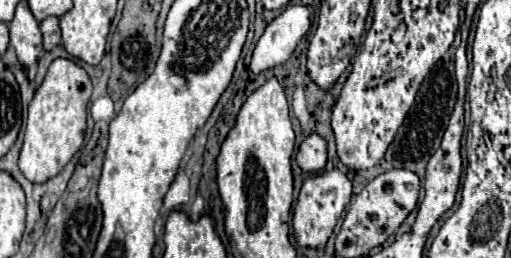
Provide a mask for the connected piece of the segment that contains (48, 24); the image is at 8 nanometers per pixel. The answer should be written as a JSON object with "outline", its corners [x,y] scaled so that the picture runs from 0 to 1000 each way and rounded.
{"outline":[[[94,66],[78,89],[78,120],[86,136],[86,190],[90,198],[117,174],[117,97],[114,89],[117,89],[114,66]]]}

